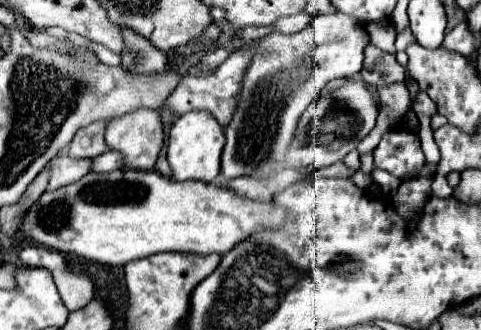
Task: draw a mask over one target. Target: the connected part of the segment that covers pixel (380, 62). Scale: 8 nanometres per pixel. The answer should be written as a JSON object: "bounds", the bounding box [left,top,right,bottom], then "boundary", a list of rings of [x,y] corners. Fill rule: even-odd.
{"bounds":[359,43,407,87],"boundary":[[[373,43],[365,47],[365,61],[359,71],[361,79],[375,85],[375,87],[385,87],[393,83],[407,85],[407,73],[405,69],[397,63],[393,53],[381,51]]]}

